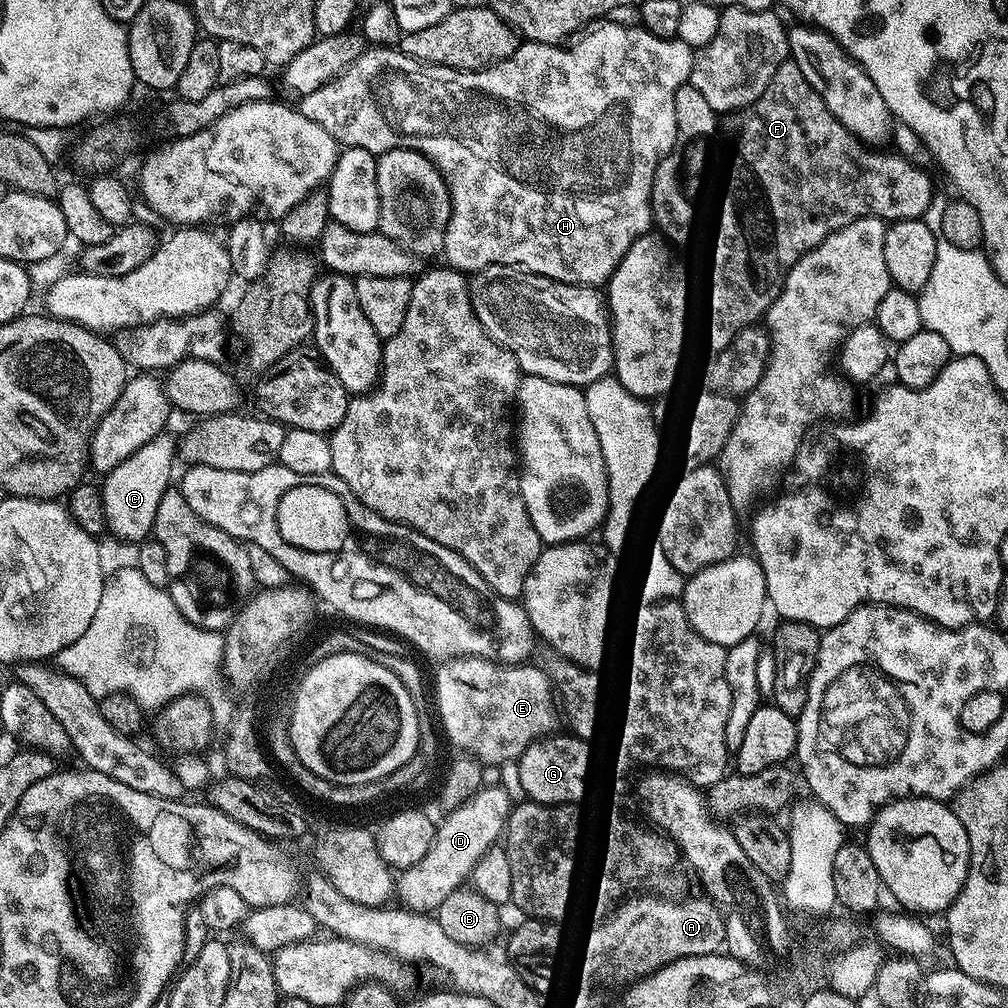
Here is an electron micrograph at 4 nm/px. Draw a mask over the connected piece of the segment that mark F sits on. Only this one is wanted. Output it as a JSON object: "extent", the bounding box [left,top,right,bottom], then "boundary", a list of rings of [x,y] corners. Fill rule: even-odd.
{"extent":[650,58,932,353],"boundary":[[[791,58],[785,60],[784,64],[778,68],[774,74],[774,78],[770,82],[768,89],[766,89],[763,94],[761,94],[761,96],[759,96],[759,98],[749,106],[749,108],[741,108],[738,112],[715,112],[710,104],[706,102],[706,98],[702,98],[702,94],[698,94],[698,90],[694,90],[692,83],[689,82],[683,84],[678,90],[678,94],[674,94],[674,118],[676,119],[676,141],[668,153],[666,153],[666,155],[660,159],[660,164],[656,167],[656,173],[652,179],[652,195],[650,197],[652,201],[652,219],[655,227],[657,229],[660,227],[661,230],[659,229],[659,231],[663,233],[663,235],[667,237],[667,239],[671,241],[671,243],[675,245],[677,249],[679,249],[678,247],[685,248],[690,255],[697,256],[697,258],[704,263],[704,292],[706,295],[708,295],[708,344],[713,348],[711,350],[713,353],[727,353],[729,351],[727,348],[735,342],[736,335],[738,335],[743,328],[748,328],[751,326],[751,324],[758,323],[759,320],[761,323],[761,321],[765,319],[768,308],[772,305],[772,303],[775,302],[776,299],[780,297],[780,292],[784,288],[784,283],[788,277],[788,271],[790,271],[791,268],[793,268],[807,252],[813,252],[813,250],[816,249],[818,245],[826,239],[826,237],[842,230],[846,226],[850,226],[854,222],[866,219],[867,216],[878,216],[885,222],[895,222],[898,220],[919,220],[925,215],[924,211],[926,211],[927,208],[932,204],[932,180],[927,176],[926,173],[924,173],[925,169],[919,164],[912,164],[907,157],[900,155],[900,153],[895,150],[889,150],[889,152],[880,152],[884,150],[877,150],[875,147],[869,146],[864,141],[860,140],[859,137],[854,135],[853,132],[846,130],[846,126],[842,126],[842,122],[838,122],[838,118],[834,118],[834,114],[830,114],[830,110],[826,106],[826,102],[818,94],[818,90],[814,90],[814,86],[810,86],[810,82],[806,82],[806,77],[802,74],[802,70],[798,70],[796,61]]]}

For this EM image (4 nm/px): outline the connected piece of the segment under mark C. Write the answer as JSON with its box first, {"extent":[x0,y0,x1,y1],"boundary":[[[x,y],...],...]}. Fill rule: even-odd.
{"extent":[99,434,178,542],"boundary":[[[161,434],[146,442],[126,462],[114,466],[103,477],[104,484],[99,485],[102,502],[106,506],[107,531],[113,532],[120,540],[143,542],[152,536],[154,514],[158,514],[158,502],[162,494],[173,483],[172,463],[178,460],[177,437]]]}

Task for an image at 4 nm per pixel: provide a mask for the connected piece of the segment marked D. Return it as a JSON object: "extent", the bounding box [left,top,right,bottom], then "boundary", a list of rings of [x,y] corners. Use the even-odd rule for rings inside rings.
{"extent":[399,786,510,913],"boundary":[[[481,786],[468,799],[451,809],[448,817],[436,824],[434,842],[430,850],[426,850],[422,862],[399,873],[399,903],[409,912],[435,913],[436,907],[465,883],[463,880],[470,872],[473,873],[482,854],[486,854],[501,839],[504,826],[508,823],[508,801],[510,795],[503,786]]]}

